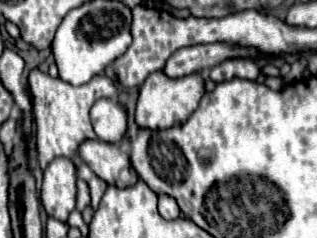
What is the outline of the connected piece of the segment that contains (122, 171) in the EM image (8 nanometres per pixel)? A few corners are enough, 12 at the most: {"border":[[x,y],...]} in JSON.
{"border":[[84,140],[78,156],[106,184],[138,180],[116,144]]}

